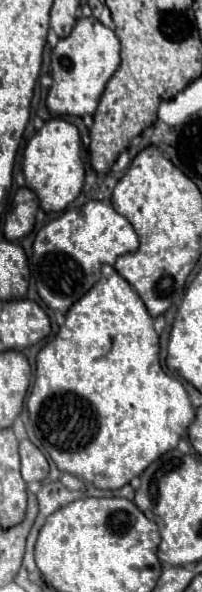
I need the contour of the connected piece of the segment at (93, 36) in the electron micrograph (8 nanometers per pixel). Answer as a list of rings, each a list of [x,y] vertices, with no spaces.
[[[95,17],[77,19],[73,31],[61,37],[51,51],[53,85],[47,95],[47,109],[55,115],[93,115],[105,83],[119,67],[119,39]]]

